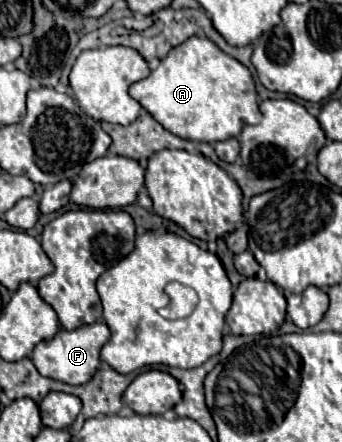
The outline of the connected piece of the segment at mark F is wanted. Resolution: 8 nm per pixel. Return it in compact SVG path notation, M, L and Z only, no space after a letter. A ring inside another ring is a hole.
M105 322L87 324L87 326L81 326L71 332L61 328L53 340L47 340L47 342L41 342L35 346L31 360L41 376L47 376L47 378L53 378L53 380L59 380L65 384L85 384L87 380L91 380L91 376L99 368L99 352L103 348L103 344L109 340L109 336L111 336L111 332Z

